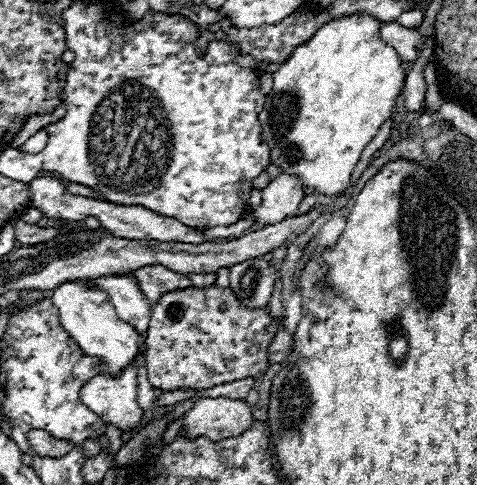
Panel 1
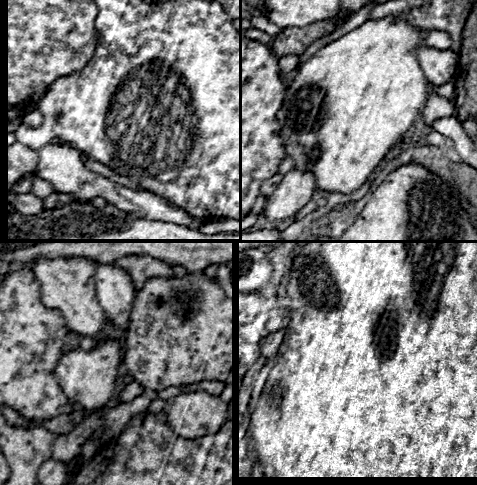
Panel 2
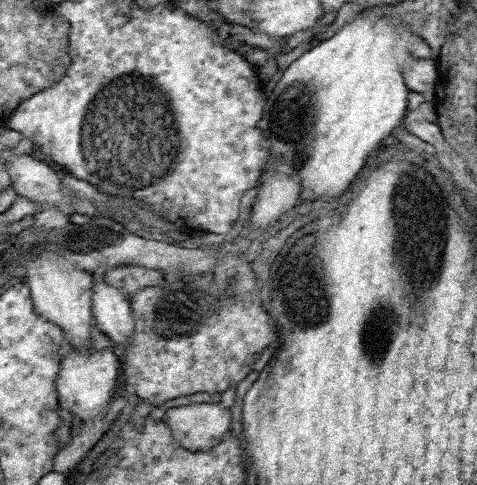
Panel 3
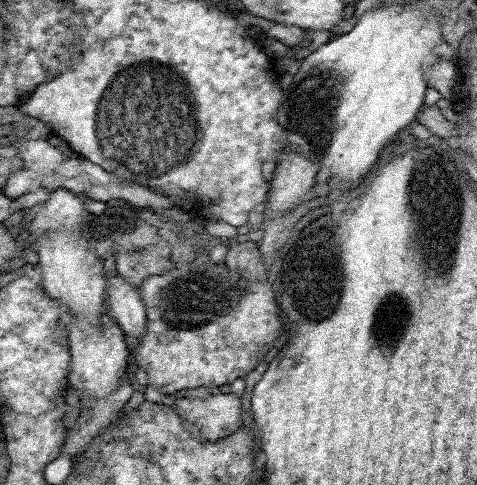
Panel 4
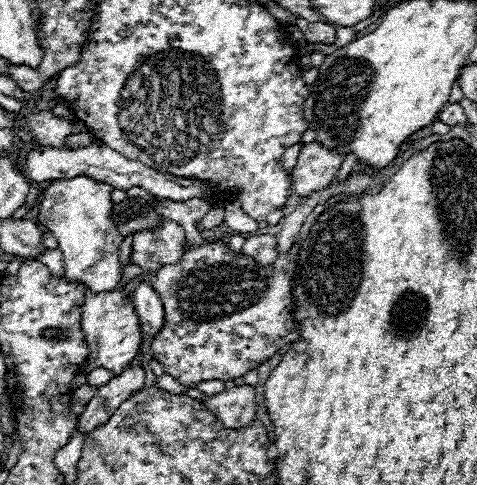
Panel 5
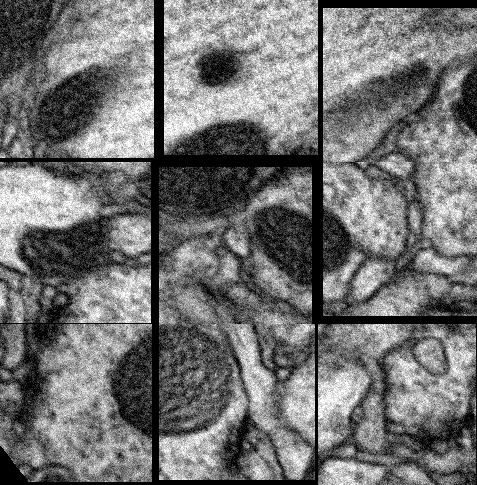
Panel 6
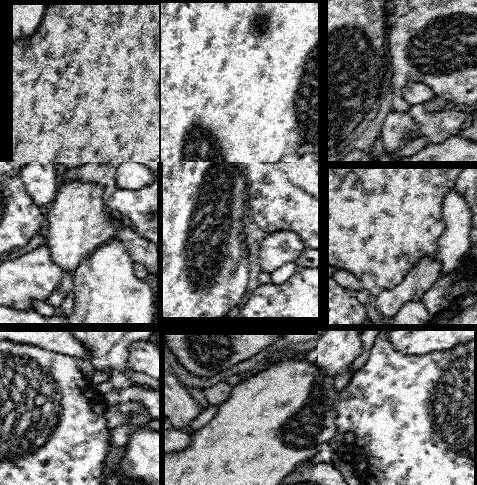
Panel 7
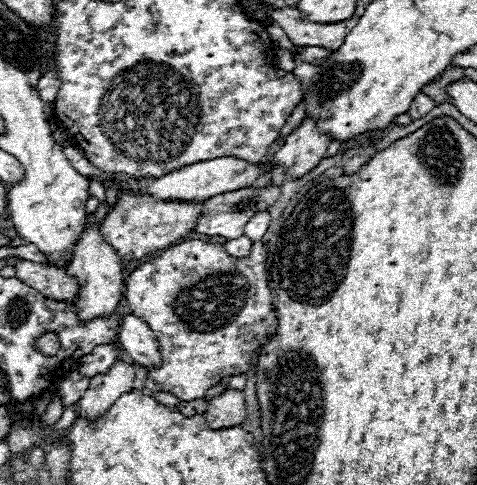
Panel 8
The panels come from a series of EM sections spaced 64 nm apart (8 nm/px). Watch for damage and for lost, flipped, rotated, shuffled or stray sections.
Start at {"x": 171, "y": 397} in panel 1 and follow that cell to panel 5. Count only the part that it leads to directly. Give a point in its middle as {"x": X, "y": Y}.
{"x": 108, "y": 399}

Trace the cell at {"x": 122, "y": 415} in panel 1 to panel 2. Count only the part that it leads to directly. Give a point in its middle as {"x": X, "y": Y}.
{"x": 88, "y": 376}

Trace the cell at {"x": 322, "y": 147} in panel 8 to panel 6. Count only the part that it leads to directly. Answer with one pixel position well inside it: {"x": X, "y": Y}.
{"x": 132, "y": 235}

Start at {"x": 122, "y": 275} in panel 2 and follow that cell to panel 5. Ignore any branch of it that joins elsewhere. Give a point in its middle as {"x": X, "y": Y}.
{"x": 149, "y": 309}

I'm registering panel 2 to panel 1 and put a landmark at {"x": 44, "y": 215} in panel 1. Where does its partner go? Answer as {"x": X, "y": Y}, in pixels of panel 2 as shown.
{"x": 55, "y": 189}

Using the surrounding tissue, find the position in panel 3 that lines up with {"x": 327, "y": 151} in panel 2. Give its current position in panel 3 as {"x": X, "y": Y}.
{"x": 309, "y": 161}

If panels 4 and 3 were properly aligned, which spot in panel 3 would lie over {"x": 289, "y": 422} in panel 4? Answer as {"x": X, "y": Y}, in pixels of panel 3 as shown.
{"x": 281, "y": 429}

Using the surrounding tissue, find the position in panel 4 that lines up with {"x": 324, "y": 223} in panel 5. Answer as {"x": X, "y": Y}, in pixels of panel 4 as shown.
{"x": 305, "y": 227}

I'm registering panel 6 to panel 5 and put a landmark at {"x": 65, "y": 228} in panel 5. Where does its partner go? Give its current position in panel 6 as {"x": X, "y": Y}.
{"x": 340, "y": 406}

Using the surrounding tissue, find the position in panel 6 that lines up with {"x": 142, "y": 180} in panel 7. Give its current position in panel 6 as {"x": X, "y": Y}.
{"x": 430, "y": 364}

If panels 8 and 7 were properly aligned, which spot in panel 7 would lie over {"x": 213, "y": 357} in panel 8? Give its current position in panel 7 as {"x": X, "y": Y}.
{"x": 287, "y": 305}

